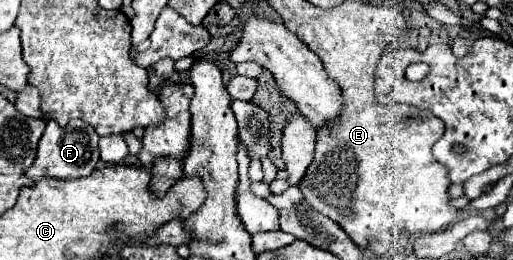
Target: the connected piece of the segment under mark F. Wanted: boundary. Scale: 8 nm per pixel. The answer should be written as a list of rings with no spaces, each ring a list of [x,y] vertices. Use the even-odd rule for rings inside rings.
[[[53,119],[47,121],[47,129],[39,141],[37,157],[33,165],[27,169],[27,177],[39,181],[41,177],[57,177],[57,179],[77,179],[93,173],[99,165],[99,135],[91,125],[81,119],[69,121],[69,125],[59,127]]]

